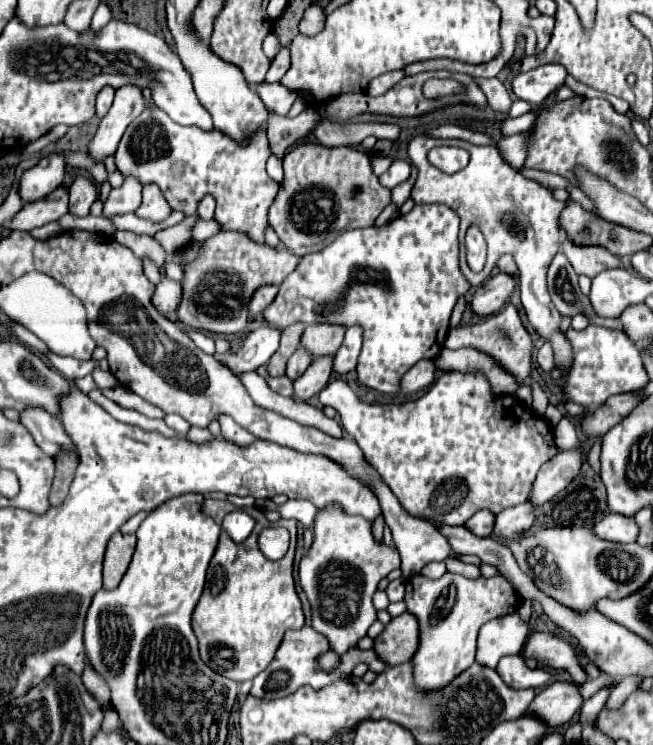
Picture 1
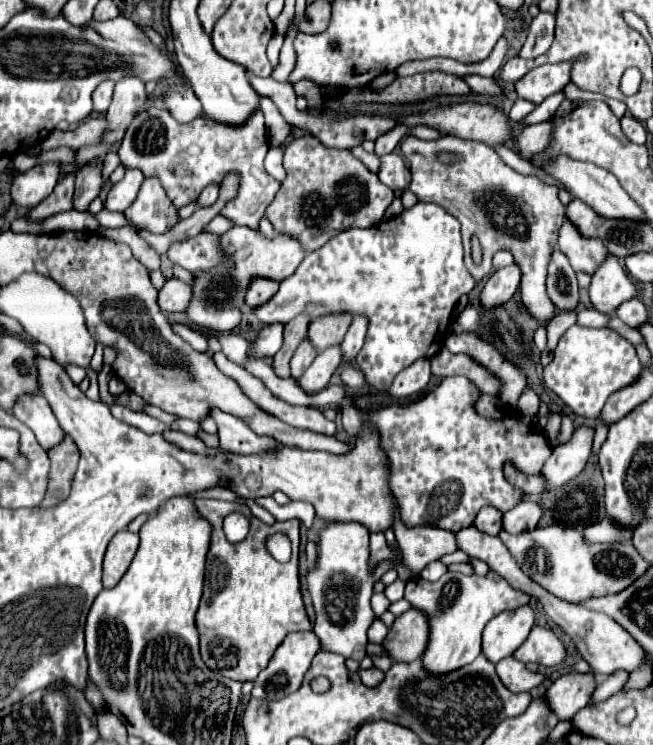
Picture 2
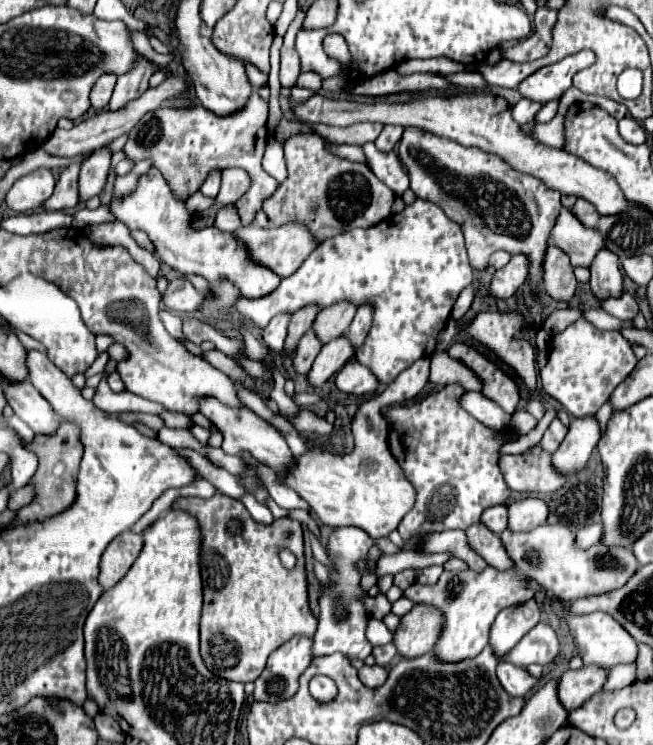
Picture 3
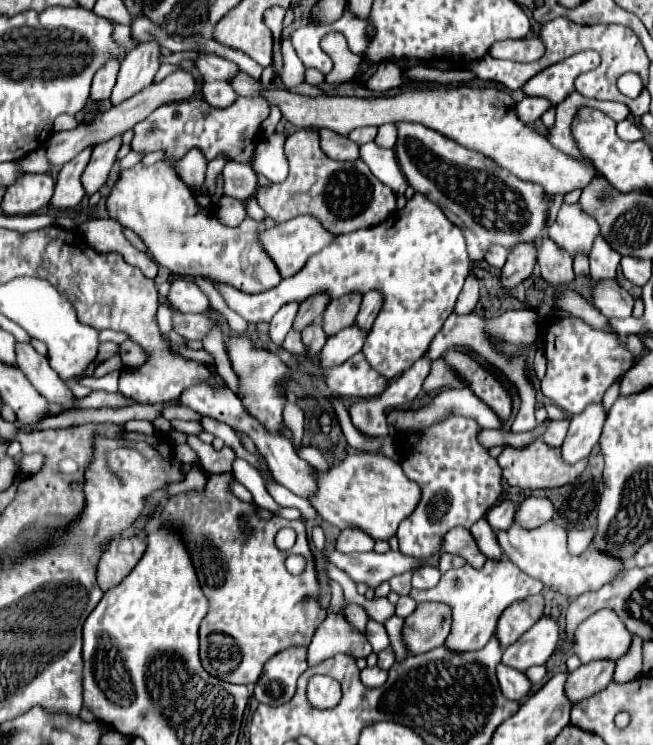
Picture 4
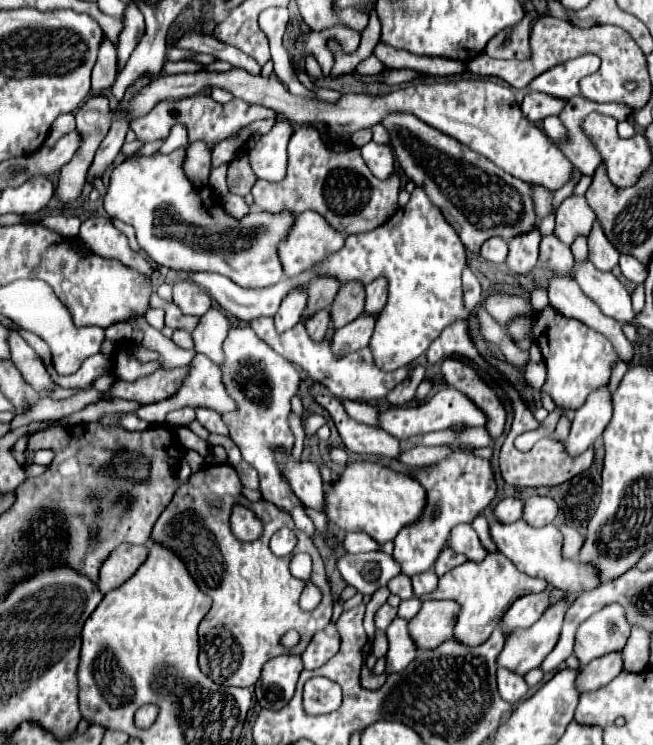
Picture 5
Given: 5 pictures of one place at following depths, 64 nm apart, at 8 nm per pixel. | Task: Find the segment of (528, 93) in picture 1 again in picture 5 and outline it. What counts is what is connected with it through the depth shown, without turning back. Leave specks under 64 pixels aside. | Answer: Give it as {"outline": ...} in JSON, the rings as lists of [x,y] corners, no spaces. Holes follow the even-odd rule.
{"outline":[[[584,54],[580,58],[568,60],[564,64],[546,70],[544,74],[540,74],[530,82],[530,88],[556,98],[572,98],[580,94],[578,82],[584,76],[596,72],[598,66],[600,66],[600,58],[596,58],[594,54]]]}

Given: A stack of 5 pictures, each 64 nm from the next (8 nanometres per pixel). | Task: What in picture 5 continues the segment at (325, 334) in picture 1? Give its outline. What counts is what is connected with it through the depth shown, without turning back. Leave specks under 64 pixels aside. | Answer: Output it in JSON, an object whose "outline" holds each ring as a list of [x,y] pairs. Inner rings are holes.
{"outline":[[[346,282],[346,286],[338,290],[330,306],[334,328],[346,326],[352,320],[356,320],[364,312],[364,302],[366,302],[366,292],[362,282]]]}

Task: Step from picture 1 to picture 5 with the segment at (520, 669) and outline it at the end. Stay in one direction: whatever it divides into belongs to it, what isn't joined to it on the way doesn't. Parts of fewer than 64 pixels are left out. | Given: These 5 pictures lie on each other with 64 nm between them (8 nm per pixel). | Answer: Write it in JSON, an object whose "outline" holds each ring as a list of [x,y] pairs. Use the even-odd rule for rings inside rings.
{"outline":[[[498,668],[498,692],[500,692],[502,700],[516,704],[526,696],[528,686],[522,676],[518,676],[506,668]]]}

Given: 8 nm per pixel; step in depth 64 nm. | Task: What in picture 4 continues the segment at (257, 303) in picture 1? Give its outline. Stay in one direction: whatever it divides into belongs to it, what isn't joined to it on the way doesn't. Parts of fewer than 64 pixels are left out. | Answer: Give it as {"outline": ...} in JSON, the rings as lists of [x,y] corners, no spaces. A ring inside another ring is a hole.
{"outline":[[[158,160],[152,166],[138,162],[122,170],[106,200],[106,210],[110,218],[132,228],[152,258],[174,274],[214,278],[248,294],[270,290],[282,280],[274,260],[268,258],[258,242],[258,236],[270,228],[270,220],[254,220],[248,216],[240,226],[230,228],[218,222],[216,214],[200,214],[202,206],[168,160]]]}

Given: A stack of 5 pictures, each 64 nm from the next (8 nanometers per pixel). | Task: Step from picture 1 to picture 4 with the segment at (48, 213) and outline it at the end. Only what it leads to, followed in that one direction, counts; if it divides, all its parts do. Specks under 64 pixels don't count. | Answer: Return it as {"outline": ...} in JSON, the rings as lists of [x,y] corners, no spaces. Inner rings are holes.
{"outline":[[[94,146],[82,150],[74,160],[70,160],[68,164],[62,166],[58,180],[56,180],[54,196],[52,196],[54,206],[58,206],[58,208],[76,208],[78,206],[78,202],[84,196],[80,176],[92,156],[92,150],[94,150]]]}

